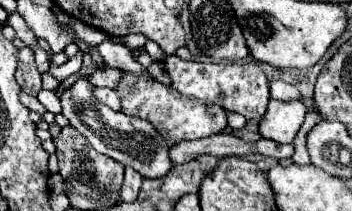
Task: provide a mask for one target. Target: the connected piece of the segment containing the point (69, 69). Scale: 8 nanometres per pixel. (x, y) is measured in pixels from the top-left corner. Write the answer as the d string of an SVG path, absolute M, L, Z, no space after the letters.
M76 53L68 63L60 65L60 67L56 67L56 65L54 65L54 67L50 69L50 75L52 75L52 77L56 77L58 81L64 81L66 77L74 75L80 67L82 67L82 53Z

